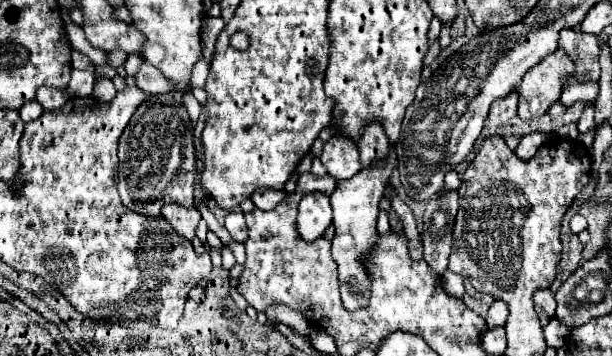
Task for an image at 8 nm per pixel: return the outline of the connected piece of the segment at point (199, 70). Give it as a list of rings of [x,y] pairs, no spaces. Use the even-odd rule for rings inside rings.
[[[200,59],[194,65],[194,75],[192,75],[192,87],[204,87],[206,77],[209,75],[210,63],[205,59]]]

